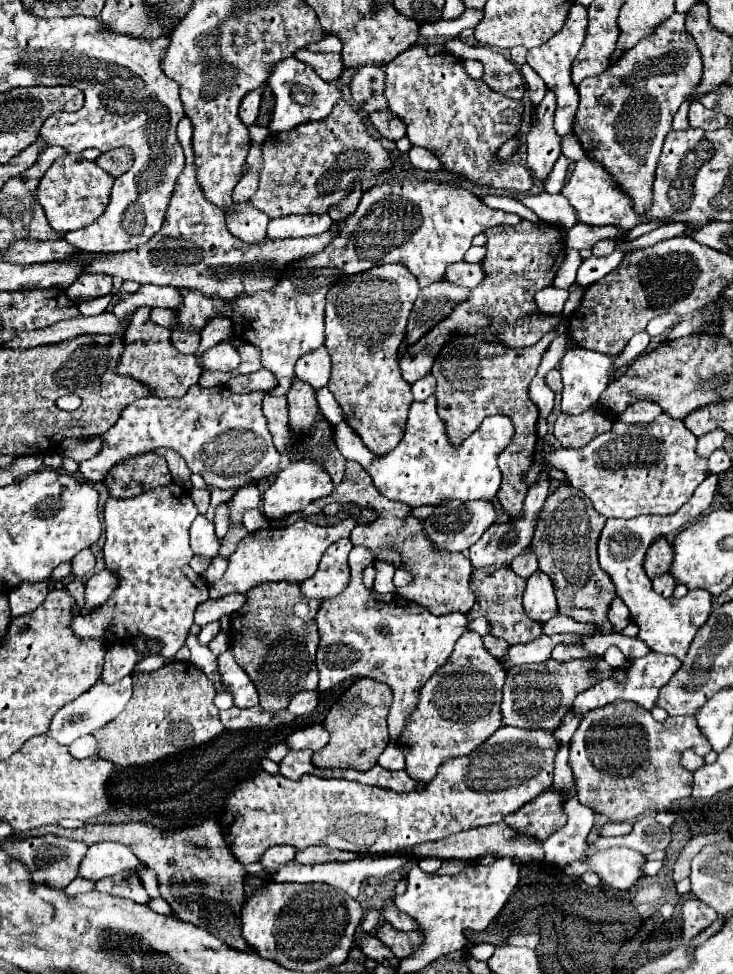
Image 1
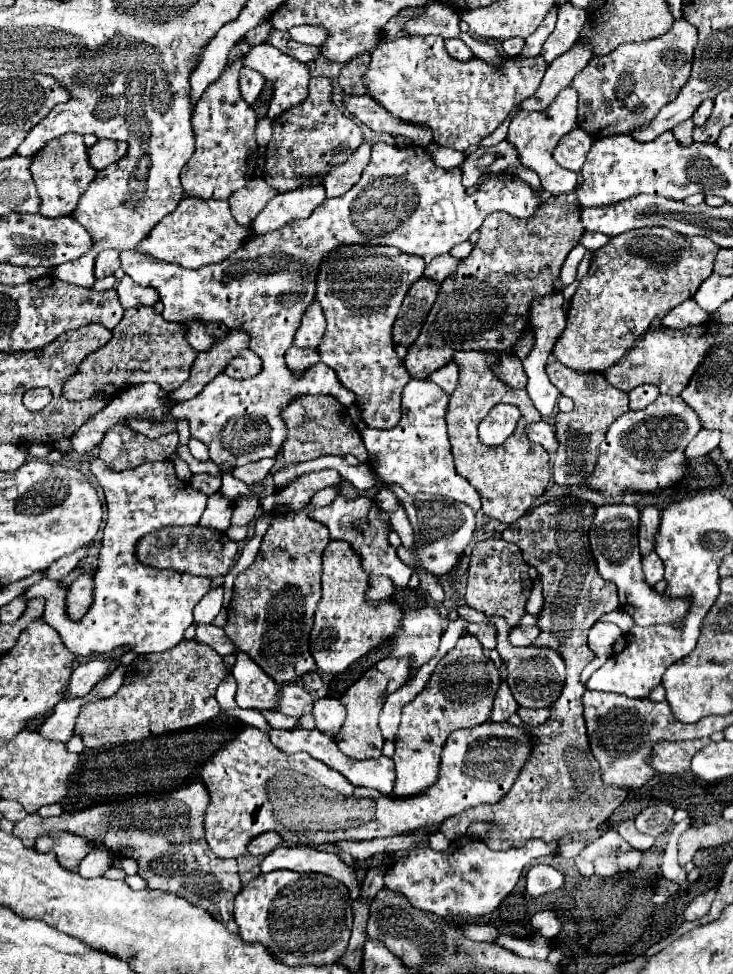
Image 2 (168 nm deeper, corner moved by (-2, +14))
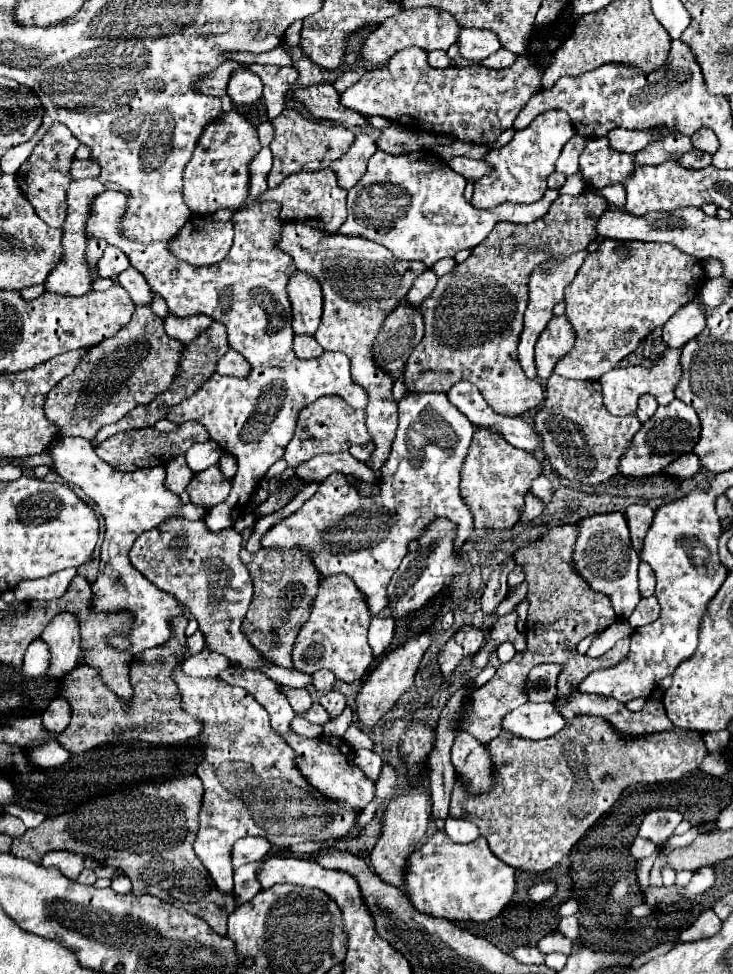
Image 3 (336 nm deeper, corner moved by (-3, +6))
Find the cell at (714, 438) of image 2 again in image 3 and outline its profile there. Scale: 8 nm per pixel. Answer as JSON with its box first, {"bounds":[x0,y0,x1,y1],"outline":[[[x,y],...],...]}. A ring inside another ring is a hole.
{"bounds":[665,453,701,479],"outline":[[[687,453],[687,455],[675,459],[675,461],[665,469],[665,473],[667,473],[667,475],[673,475],[673,477],[679,477],[679,479],[687,479],[687,477],[693,477],[699,469],[701,469],[699,457],[695,457],[695,453]]]}

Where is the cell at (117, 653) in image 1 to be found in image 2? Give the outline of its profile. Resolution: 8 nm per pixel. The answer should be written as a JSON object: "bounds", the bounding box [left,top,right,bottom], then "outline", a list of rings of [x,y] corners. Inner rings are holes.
{"bounds":[62,657,112,699],"outline":[[[96,657],[74,667],[74,673],[70,675],[70,683],[66,685],[66,693],[62,695],[62,699],[84,697],[86,693],[90,693],[90,689],[106,675],[112,661],[112,657]]]}

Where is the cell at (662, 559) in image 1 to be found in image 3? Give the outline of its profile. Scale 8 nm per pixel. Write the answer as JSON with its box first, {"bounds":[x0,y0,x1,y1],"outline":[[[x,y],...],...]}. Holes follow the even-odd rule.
{"bounds":[625,505,655,553],"outline":[[[631,505],[625,511],[627,525],[631,529],[631,543],[633,543],[637,553],[641,553],[641,549],[643,549],[643,539],[645,539],[645,533],[649,531],[649,527],[653,523],[653,513],[655,511],[647,505]]]}

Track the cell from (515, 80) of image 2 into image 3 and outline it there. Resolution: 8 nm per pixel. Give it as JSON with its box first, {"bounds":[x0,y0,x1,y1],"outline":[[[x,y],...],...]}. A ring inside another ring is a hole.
{"bounds":[341,47,543,145],"outline":[[[407,47],[395,53],[383,67],[367,71],[355,85],[351,85],[345,93],[341,93],[341,103],[363,115],[369,117],[379,115],[393,123],[401,123],[411,131],[447,135],[471,145],[487,145],[493,143],[505,129],[513,127],[513,121],[519,115],[519,111],[527,105],[527,101],[535,93],[541,91],[541,77],[543,77],[541,65],[537,65],[533,57],[527,57],[527,53],[519,55],[517,61],[505,69],[489,69],[483,65],[435,69],[429,65],[425,49]]]}

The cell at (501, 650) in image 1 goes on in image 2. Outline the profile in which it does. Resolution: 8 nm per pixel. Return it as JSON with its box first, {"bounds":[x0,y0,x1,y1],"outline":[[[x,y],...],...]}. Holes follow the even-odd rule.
{"bounds":[466,623,496,649],"outline":[[[470,623],[466,627],[466,633],[468,635],[474,635],[484,649],[494,649],[496,645],[496,631],[490,623]]]}

